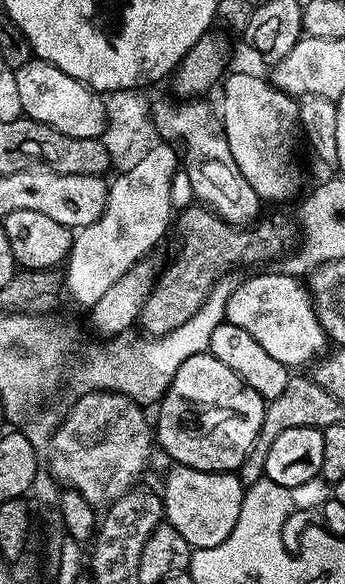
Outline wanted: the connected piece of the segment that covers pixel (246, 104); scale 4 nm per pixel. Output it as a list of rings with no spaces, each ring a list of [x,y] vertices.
[[[229,71],[223,77],[222,89],[224,88],[224,97],[220,100],[220,108],[218,104],[218,119],[224,125],[224,137],[230,146],[230,154],[234,158],[234,162],[238,166],[238,170],[242,174],[242,178],[246,178],[246,182],[250,182],[250,186],[254,186],[256,193],[260,195],[261,201],[268,202],[268,200],[288,200],[300,188],[300,168],[296,165],[296,136],[298,140],[298,133],[300,132],[300,105],[291,96],[280,91],[279,88],[273,86],[267,79],[264,80],[260,76],[251,76],[248,72],[232,72]]]

